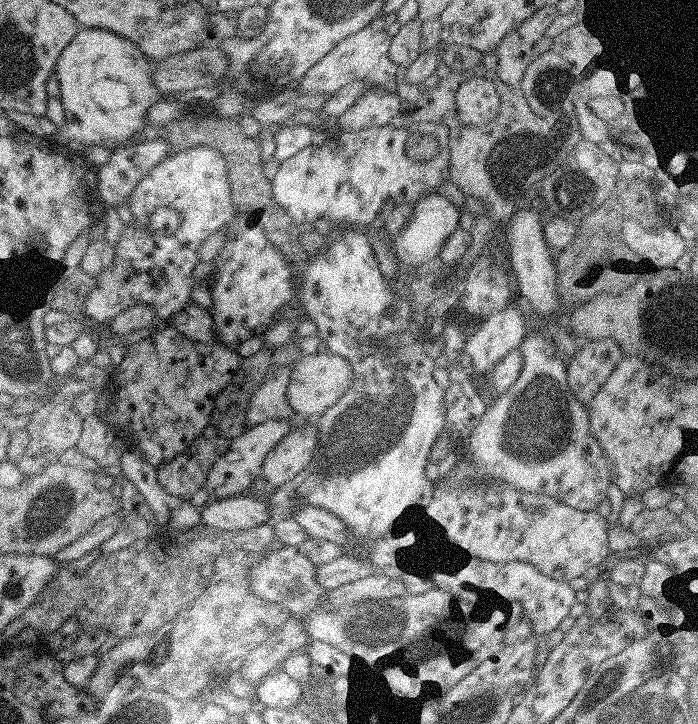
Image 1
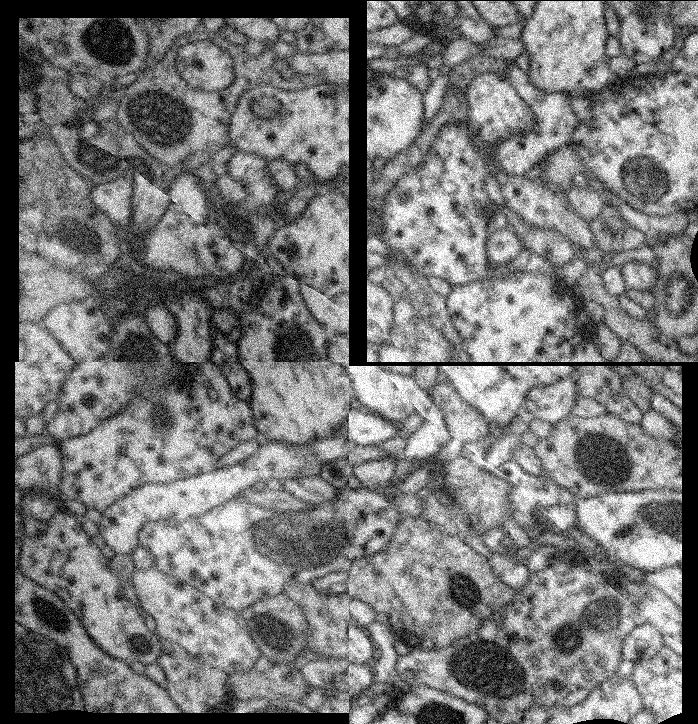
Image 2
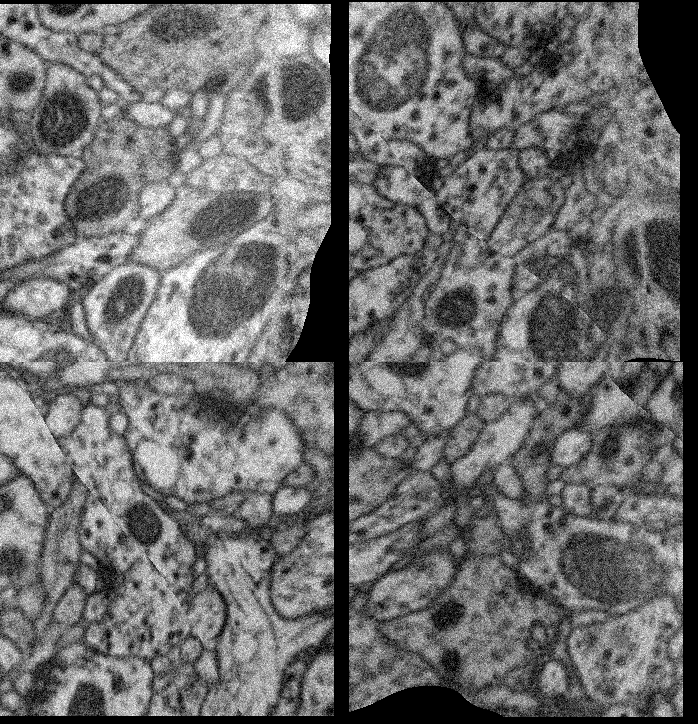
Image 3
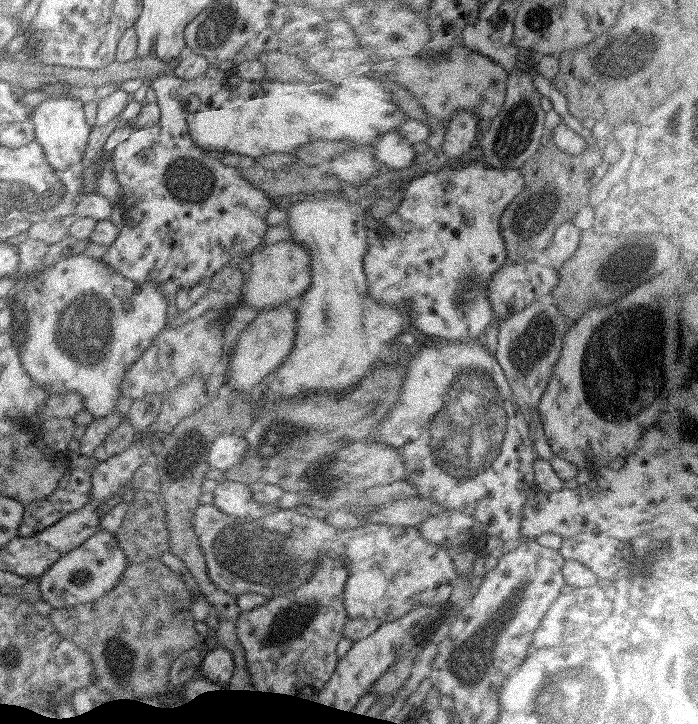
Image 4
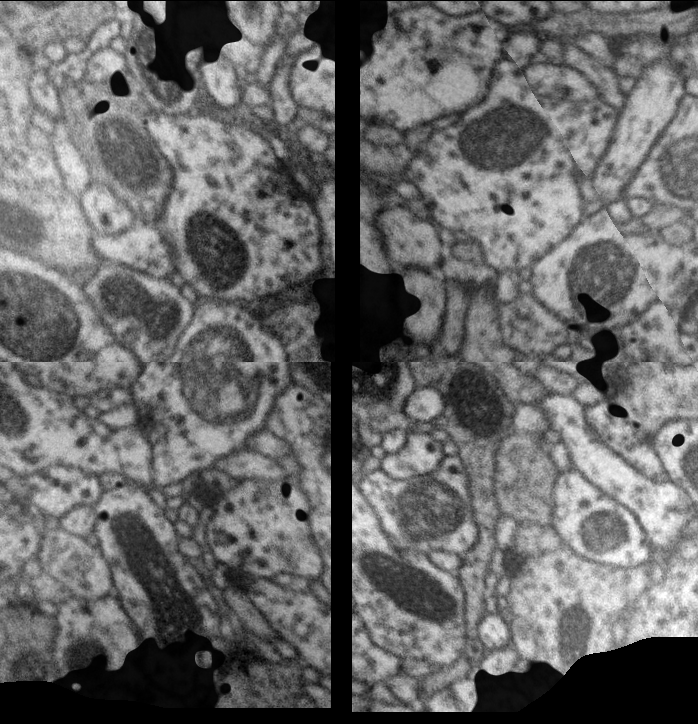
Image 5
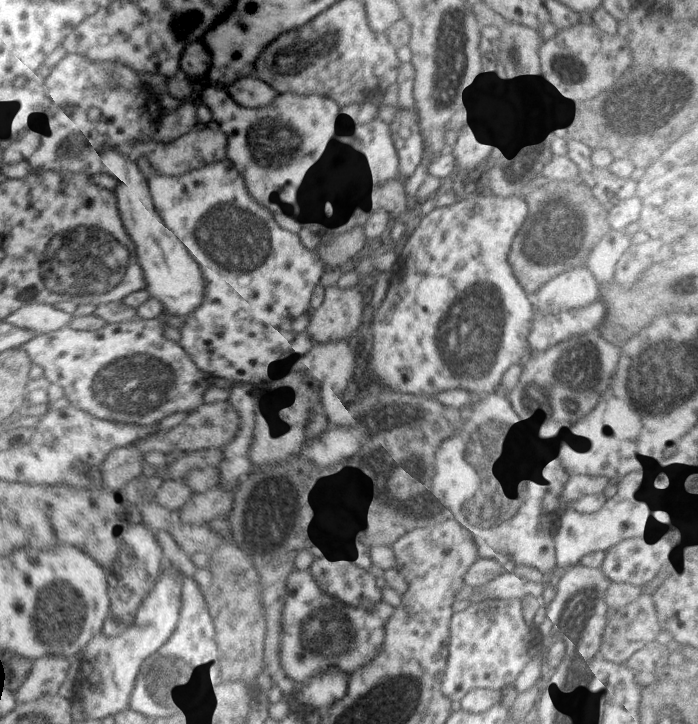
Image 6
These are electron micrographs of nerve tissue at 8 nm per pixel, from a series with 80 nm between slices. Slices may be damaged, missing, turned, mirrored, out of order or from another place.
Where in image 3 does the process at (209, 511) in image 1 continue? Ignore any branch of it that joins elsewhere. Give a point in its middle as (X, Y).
(569, 450)

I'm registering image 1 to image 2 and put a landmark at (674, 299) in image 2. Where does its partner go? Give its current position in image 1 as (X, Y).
(17, 355)

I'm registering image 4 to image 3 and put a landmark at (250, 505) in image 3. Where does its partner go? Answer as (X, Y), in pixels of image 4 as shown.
(334, 156)

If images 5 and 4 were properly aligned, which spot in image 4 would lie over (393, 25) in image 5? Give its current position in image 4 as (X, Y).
(235, 76)

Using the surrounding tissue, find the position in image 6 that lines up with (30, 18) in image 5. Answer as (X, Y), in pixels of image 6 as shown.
(645, 143)

